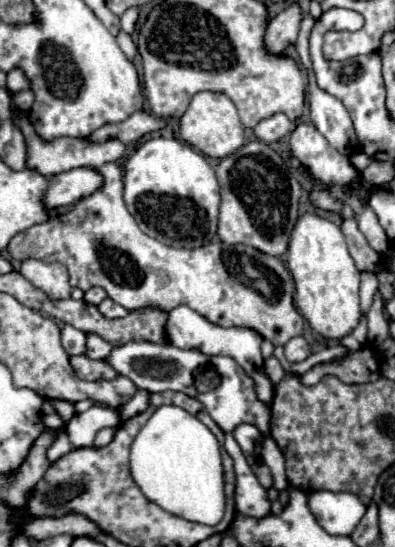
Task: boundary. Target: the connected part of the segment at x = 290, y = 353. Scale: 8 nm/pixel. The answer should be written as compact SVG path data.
M296 336L284 346L284 354L288 362L302 362L302 360L306 360L310 356L308 342L302 336Z

